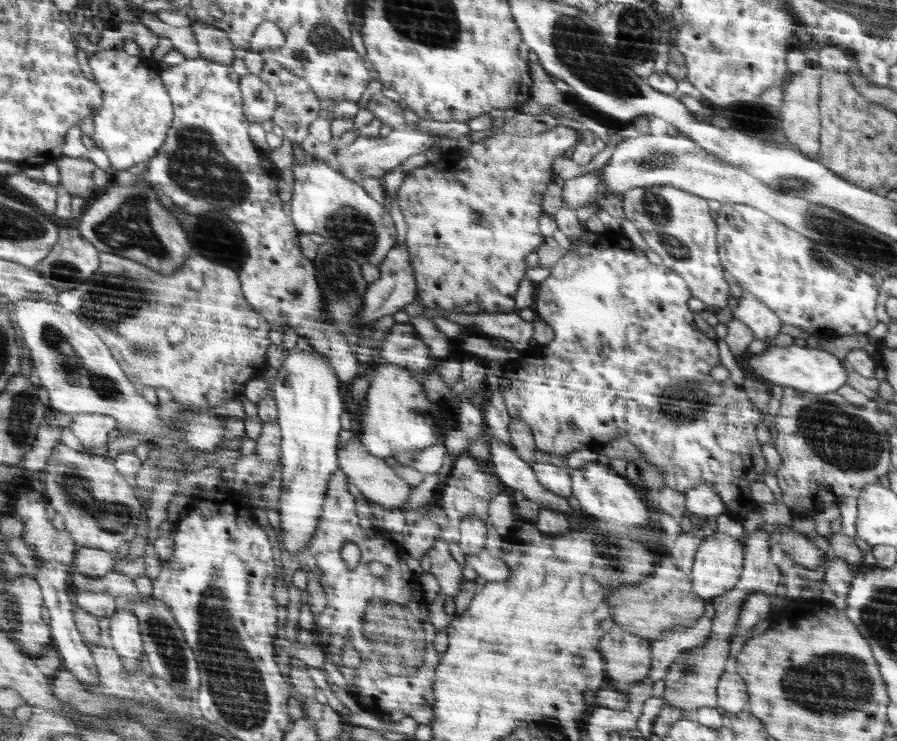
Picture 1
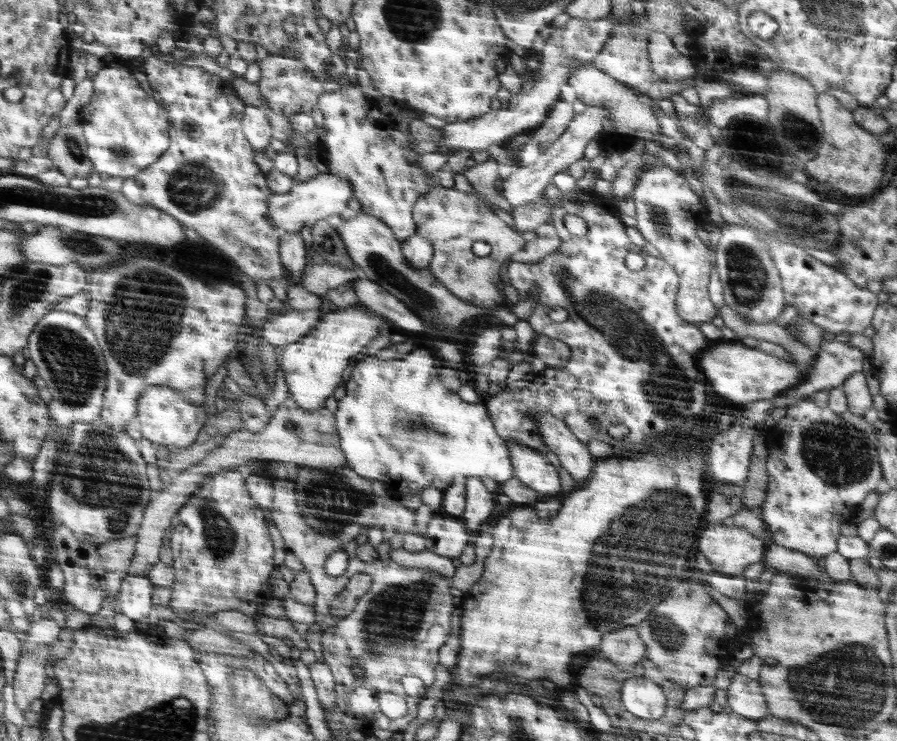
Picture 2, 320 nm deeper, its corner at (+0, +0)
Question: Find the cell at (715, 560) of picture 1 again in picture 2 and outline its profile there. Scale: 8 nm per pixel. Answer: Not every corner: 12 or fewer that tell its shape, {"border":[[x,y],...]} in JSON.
{"border":[[734,525],[708,526],[698,552],[723,575],[763,560],[766,540]]}

